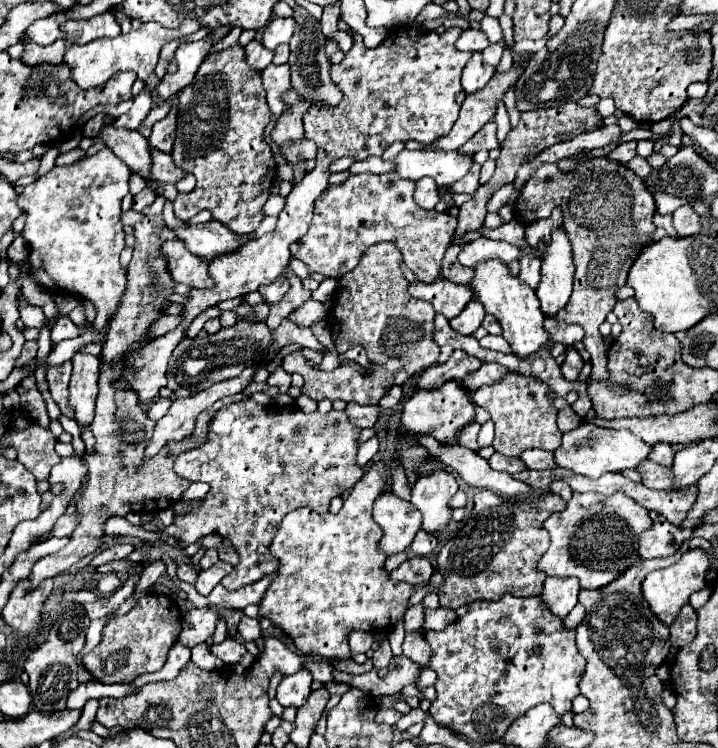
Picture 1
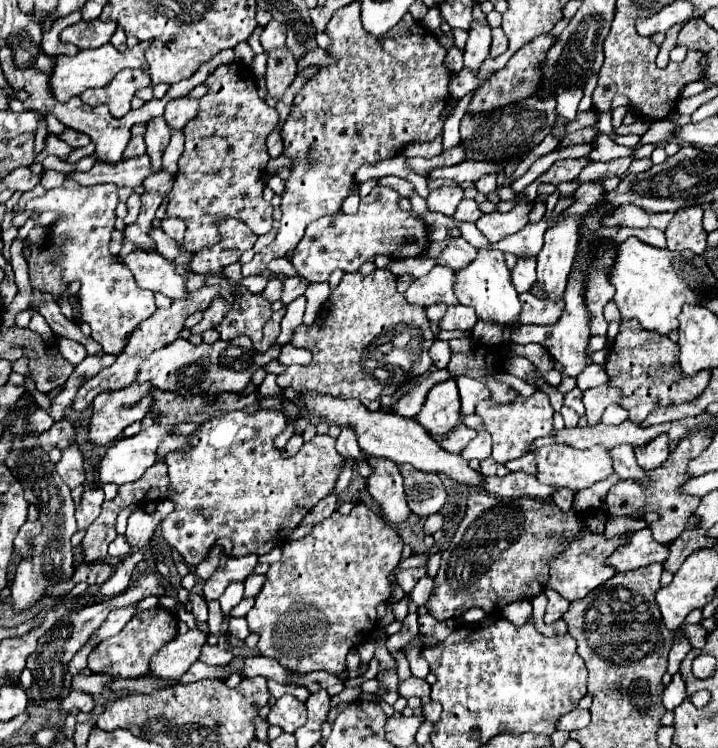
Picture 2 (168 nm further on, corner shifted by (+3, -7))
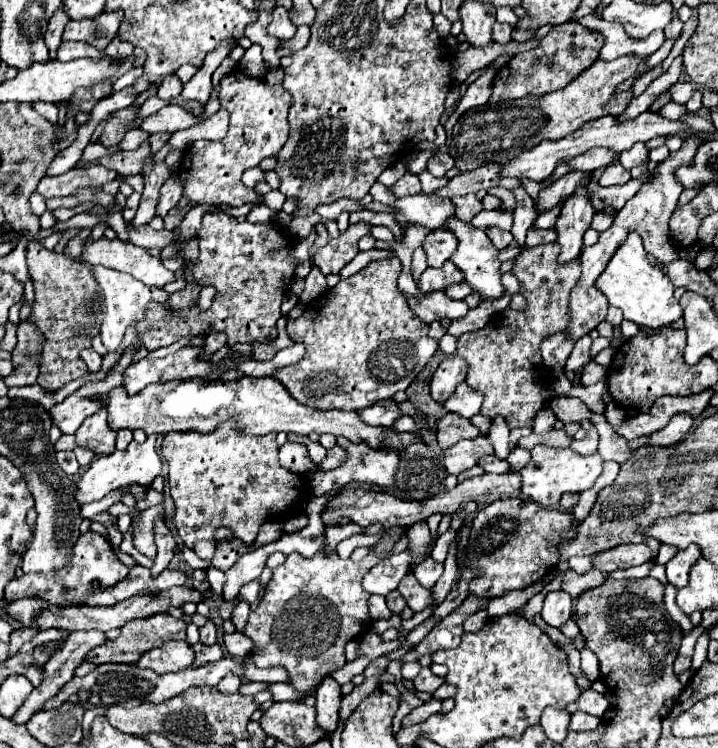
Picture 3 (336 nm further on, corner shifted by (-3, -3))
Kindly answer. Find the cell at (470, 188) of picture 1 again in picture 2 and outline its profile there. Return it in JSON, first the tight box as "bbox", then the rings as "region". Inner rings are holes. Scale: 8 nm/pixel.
{"bbox":[427,187,463,215],"region":[[[439,187],[439,189],[431,191],[431,195],[427,197],[427,205],[429,205],[429,211],[453,215],[461,199],[463,199],[461,187]]]}

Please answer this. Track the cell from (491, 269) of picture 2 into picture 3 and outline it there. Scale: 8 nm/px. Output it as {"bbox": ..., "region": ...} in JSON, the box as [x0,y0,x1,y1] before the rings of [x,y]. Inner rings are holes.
{"bbox":[443,215,503,301],"region":[[[451,215],[451,219],[447,219],[447,223],[443,225],[447,231],[451,231],[457,239],[459,239],[459,245],[455,249],[455,253],[451,255],[451,261],[465,273],[465,281],[473,287],[473,291],[479,291],[483,293],[483,301],[489,301],[489,299],[497,299],[503,295],[503,285],[501,285],[501,273],[499,273],[499,261],[495,261],[497,257],[497,249],[493,247],[491,239],[487,237],[485,231],[481,229],[475,229],[471,223],[463,223],[459,221],[455,215]]]}

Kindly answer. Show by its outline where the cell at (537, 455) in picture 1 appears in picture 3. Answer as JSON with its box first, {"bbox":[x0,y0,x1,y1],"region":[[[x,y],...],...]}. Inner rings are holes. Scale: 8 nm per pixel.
{"bbox":[507,447,529,471],"region":[[[517,447],[517,449],[515,449],[515,451],[511,451],[511,455],[507,457],[507,463],[509,463],[515,471],[519,471],[523,465],[527,465],[527,463],[529,463],[529,451],[525,451],[525,449]]]}

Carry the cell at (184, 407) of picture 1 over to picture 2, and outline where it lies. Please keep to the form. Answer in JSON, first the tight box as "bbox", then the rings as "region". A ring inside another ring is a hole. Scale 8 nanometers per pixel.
{"bbox":[101,423,171,485],"region":[[[155,423],[133,437],[119,439],[115,445],[107,449],[105,457],[101,459],[101,483],[123,485],[137,481],[147,471],[147,467],[155,463],[157,447],[169,435],[171,429],[163,427],[161,423]]]}

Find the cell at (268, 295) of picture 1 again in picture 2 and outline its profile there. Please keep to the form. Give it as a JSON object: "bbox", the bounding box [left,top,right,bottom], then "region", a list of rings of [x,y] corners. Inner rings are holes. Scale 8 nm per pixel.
{"bbox":[281,277,309,307],"region":[[[289,277],[285,283],[283,283],[283,291],[281,291],[281,303],[287,307],[293,299],[297,299],[299,295],[305,293],[309,281],[305,281],[303,277]]]}

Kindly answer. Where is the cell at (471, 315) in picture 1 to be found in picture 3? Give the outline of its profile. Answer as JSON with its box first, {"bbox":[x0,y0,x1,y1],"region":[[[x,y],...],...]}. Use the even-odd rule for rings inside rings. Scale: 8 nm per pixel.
{"bbox":[403,291,469,323],"region":[[[435,291],[435,293],[429,293],[429,295],[421,295],[421,297],[413,297],[413,295],[403,293],[403,297],[407,299],[409,307],[417,313],[417,317],[423,319],[425,323],[441,321],[445,317],[447,319],[461,319],[469,311],[465,301],[453,301],[441,291]]]}

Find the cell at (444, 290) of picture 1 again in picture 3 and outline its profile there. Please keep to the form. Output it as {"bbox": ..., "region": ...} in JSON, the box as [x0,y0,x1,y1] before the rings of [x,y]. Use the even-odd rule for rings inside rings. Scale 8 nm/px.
{"bbox":[419,261,463,293],"region":[[[447,261],[439,269],[425,269],[419,279],[419,289],[423,293],[429,293],[429,291],[445,289],[459,281],[463,281],[463,271],[459,271],[459,267],[455,267],[451,261]]]}

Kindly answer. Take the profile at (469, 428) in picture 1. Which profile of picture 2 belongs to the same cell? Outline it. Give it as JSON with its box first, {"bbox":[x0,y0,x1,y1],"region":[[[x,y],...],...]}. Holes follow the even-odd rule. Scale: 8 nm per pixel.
{"bbox":[441,423,477,455],"region":[[[461,423],[461,425],[457,425],[449,435],[445,435],[445,437],[441,439],[441,447],[447,449],[449,453],[455,453],[455,455],[457,455],[459,451],[463,451],[463,447],[467,447],[467,443],[469,443],[475,435],[477,435],[477,431],[465,427],[465,425]]]}

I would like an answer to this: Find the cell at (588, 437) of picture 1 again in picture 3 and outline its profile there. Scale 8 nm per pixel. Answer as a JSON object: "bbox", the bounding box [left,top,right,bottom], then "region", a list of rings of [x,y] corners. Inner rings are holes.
{"bbox":[521,445,603,507],"region":[[[537,445],[531,449],[531,463],[527,463],[521,473],[521,493],[531,497],[543,507],[555,507],[563,493],[581,493],[589,489],[603,471],[603,459],[595,453],[591,457],[581,457],[571,449],[551,449]]]}

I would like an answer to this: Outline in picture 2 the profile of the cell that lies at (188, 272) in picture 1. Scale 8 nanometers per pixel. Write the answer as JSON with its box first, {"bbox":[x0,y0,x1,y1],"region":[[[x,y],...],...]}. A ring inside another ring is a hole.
{"bbox":[121,251,189,299],"region":[[[131,251],[127,259],[121,259],[131,269],[137,285],[141,289],[149,289],[153,293],[163,293],[171,299],[185,299],[189,295],[187,281],[177,273],[177,265],[167,261],[159,253],[147,251]]]}

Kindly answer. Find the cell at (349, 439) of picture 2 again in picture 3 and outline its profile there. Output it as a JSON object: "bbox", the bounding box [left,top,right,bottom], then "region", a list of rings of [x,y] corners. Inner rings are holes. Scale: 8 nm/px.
{"bbox":[317,445,347,471],"region":[[[337,445],[337,447],[333,447],[331,451],[327,451],[327,457],[317,465],[317,469],[321,469],[321,471],[335,469],[335,467],[339,467],[339,465],[345,461],[345,457],[347,457],[347,453]]]}

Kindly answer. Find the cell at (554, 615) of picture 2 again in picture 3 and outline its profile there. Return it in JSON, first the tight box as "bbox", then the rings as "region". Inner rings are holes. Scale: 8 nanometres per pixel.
{"bbox":[541,591,571,627],"region":[[[565,591],[547,593],[541,617],[551,627],[561,627],[565,621],[571,619],[571,595]]]}

